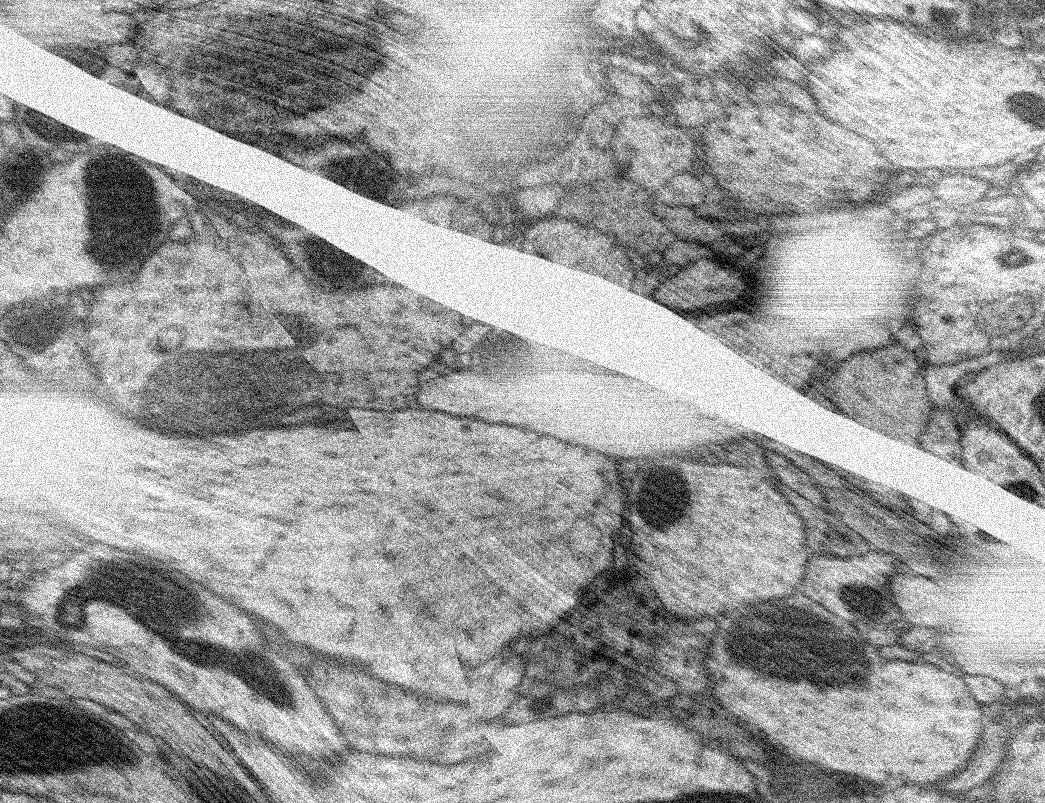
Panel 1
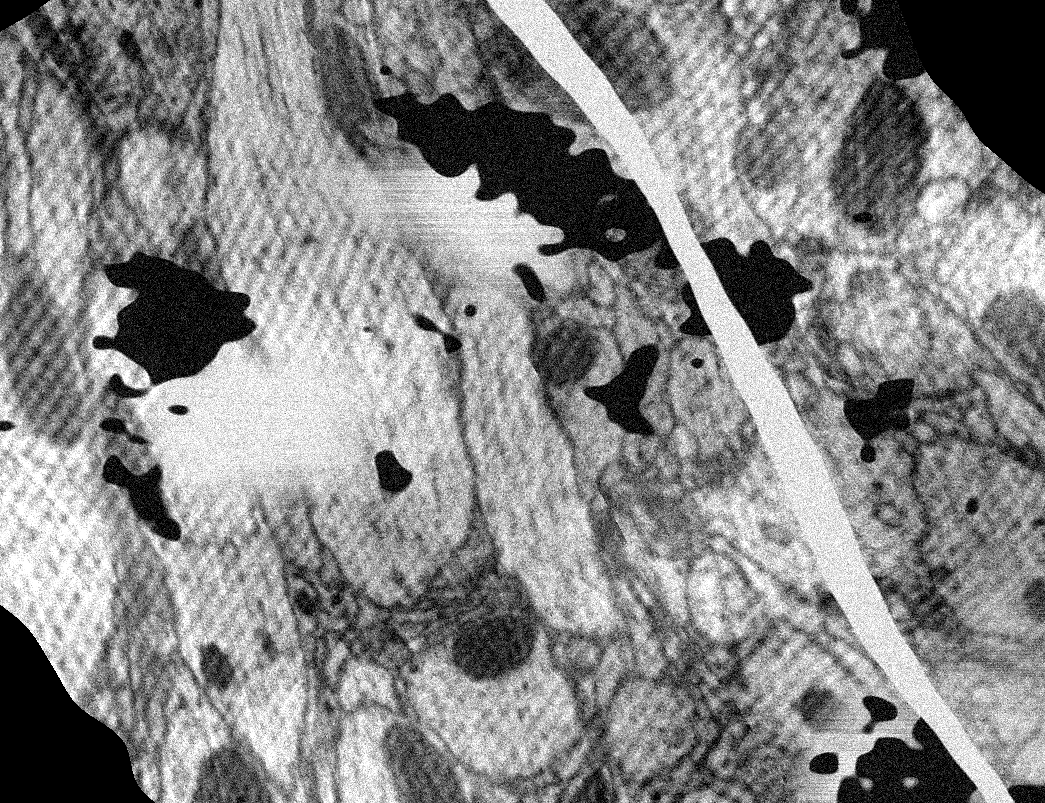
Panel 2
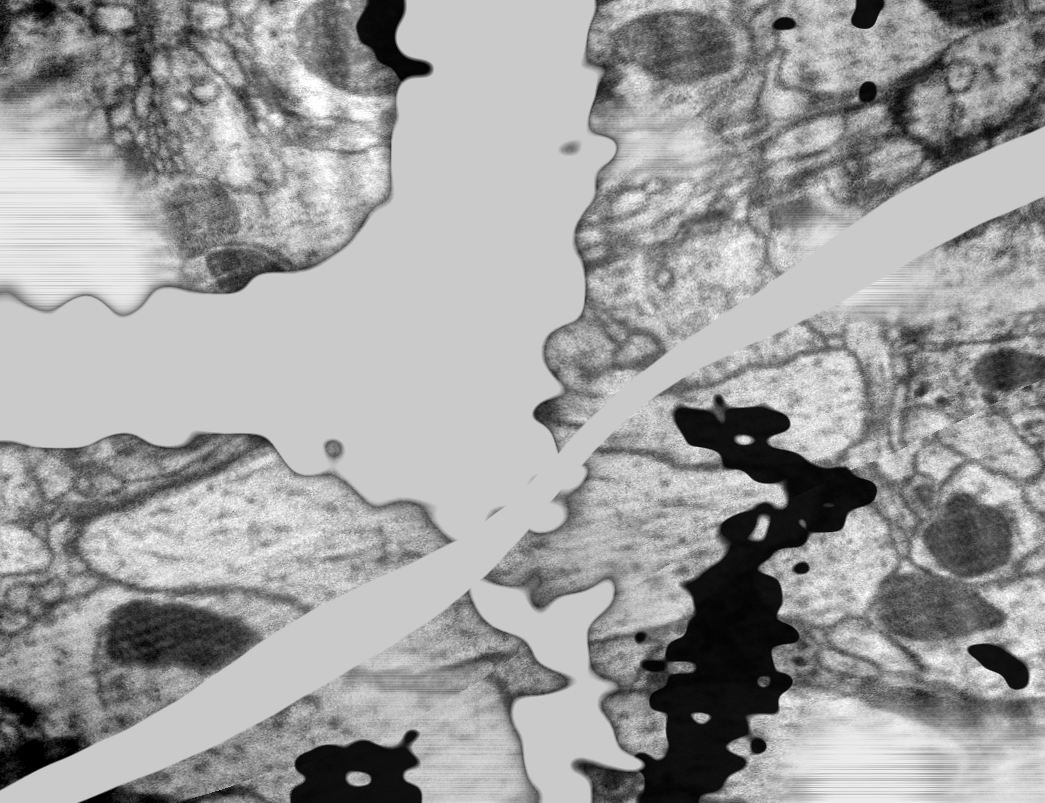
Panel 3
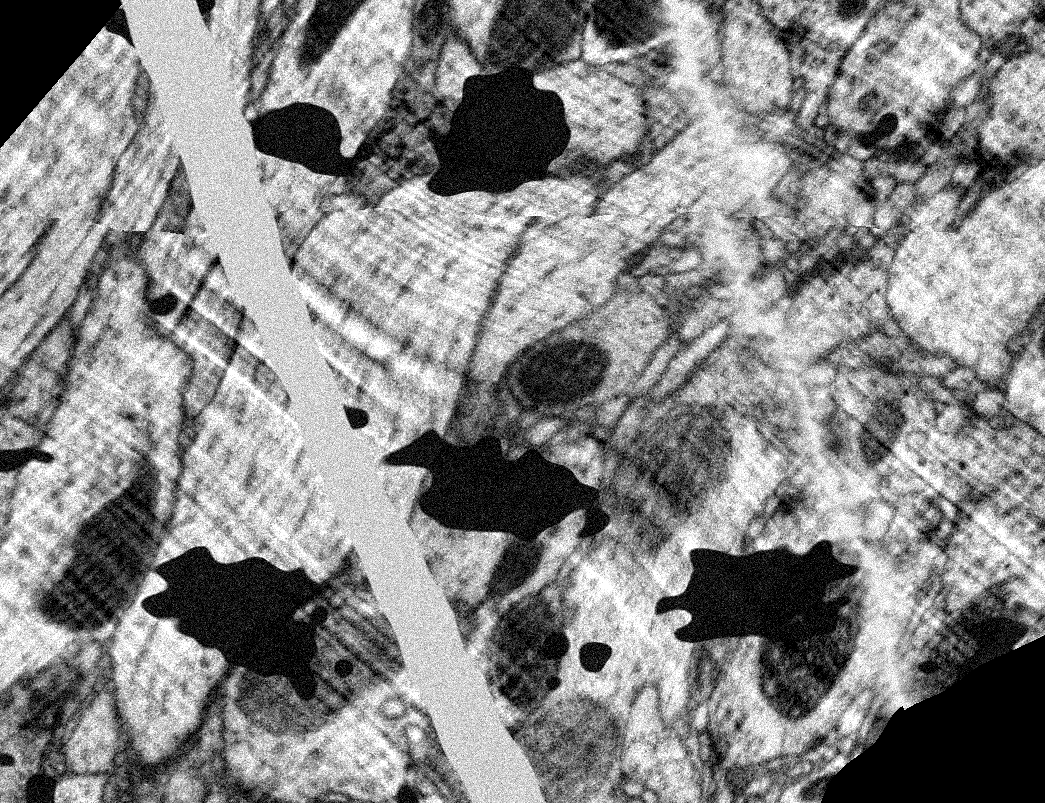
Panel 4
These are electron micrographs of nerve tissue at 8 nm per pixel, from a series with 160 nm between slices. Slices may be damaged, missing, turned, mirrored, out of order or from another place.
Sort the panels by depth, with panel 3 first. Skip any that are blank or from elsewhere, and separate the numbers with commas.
3, 4, 1, 2

